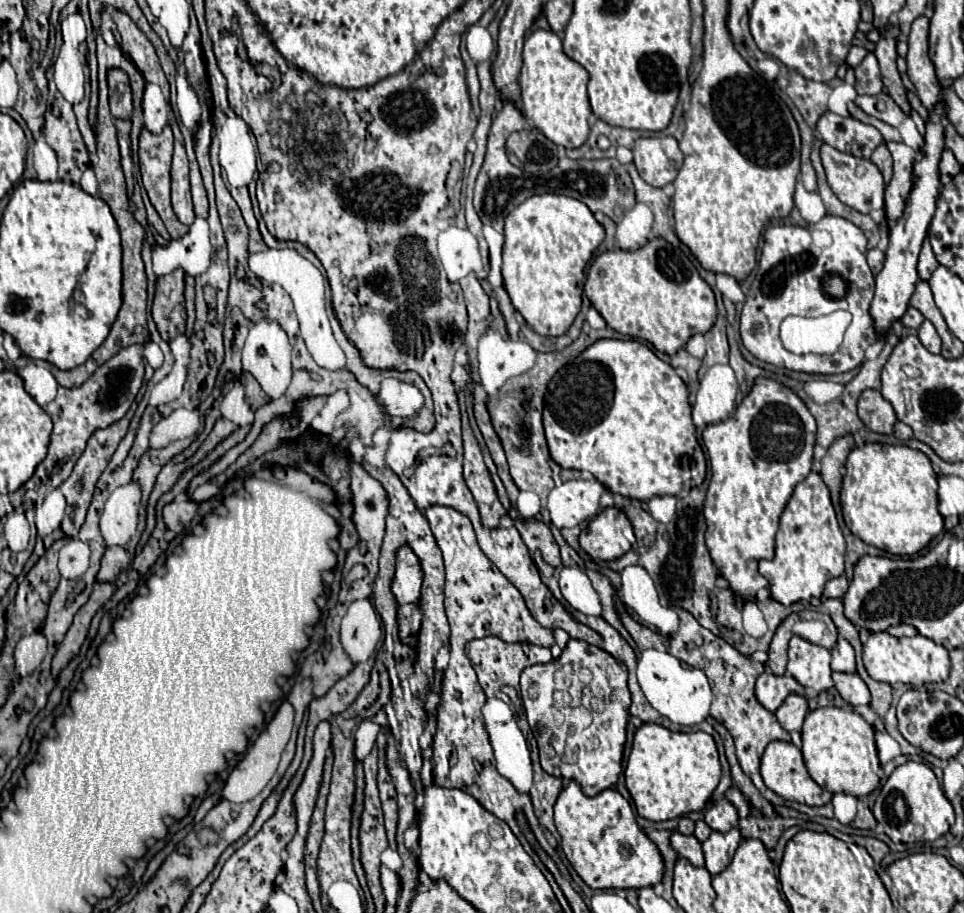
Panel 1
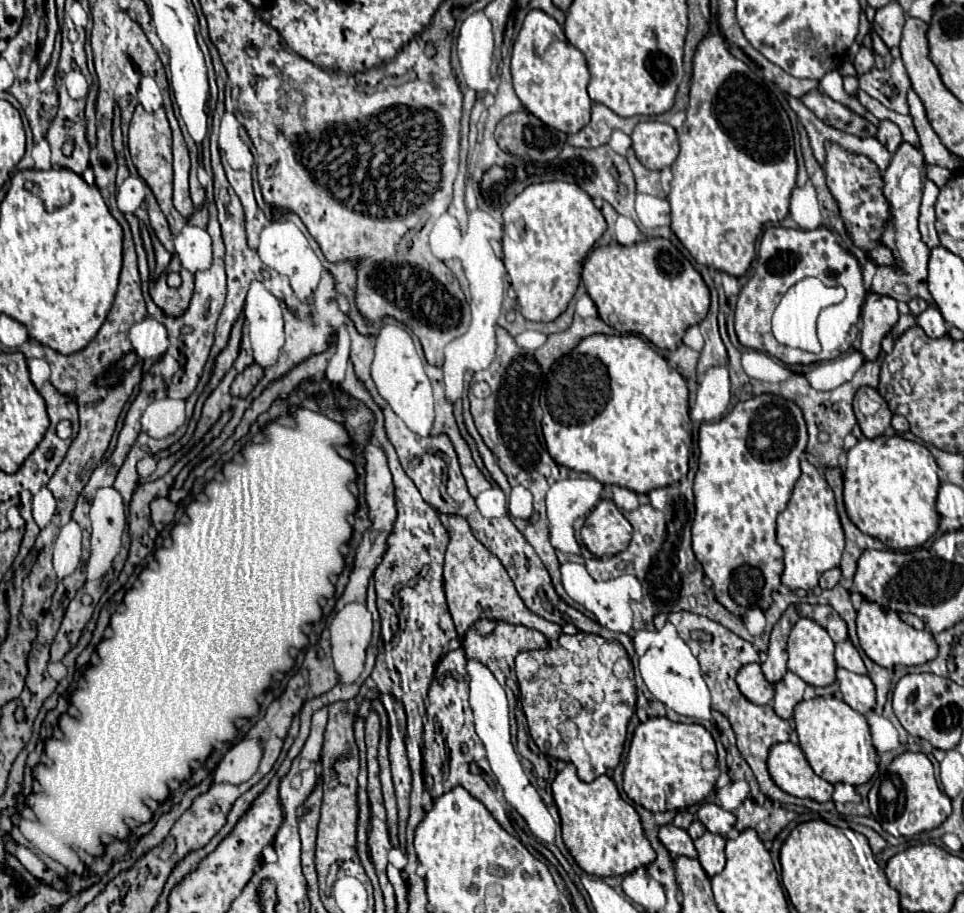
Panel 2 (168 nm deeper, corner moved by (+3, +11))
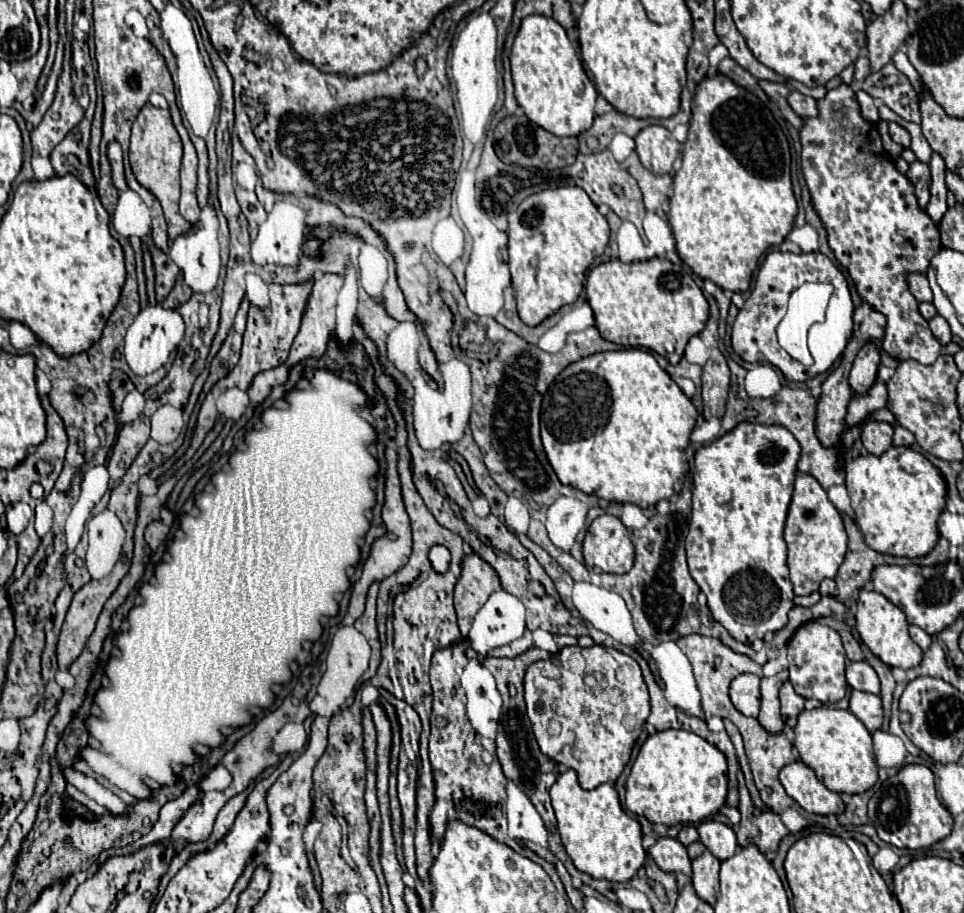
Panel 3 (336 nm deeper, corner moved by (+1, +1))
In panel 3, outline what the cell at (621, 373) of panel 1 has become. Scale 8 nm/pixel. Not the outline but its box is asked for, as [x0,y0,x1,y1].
[541,348,697,508]

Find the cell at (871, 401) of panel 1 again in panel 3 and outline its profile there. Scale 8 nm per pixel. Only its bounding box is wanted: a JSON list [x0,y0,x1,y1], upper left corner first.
[861,422,893,454]

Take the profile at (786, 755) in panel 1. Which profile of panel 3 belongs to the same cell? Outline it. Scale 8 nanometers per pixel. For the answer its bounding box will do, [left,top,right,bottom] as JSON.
[781,762,845,814]

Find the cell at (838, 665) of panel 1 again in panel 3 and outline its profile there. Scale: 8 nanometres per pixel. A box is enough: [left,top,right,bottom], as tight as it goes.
[847,662,881,694]

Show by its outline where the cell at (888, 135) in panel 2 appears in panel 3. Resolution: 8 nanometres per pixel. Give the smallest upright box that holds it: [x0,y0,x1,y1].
[889,122,911,148]

